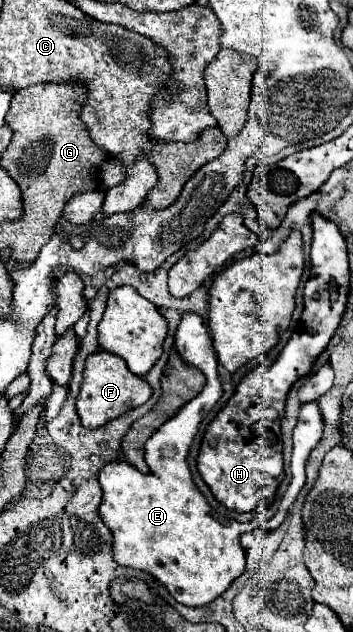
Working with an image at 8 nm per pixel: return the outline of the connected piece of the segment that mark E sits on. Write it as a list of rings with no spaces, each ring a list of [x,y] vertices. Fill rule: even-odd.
[[[184,314],[176,330],[176,350],[180,358],[198,366],[206,376],[202,392],[190,400],[174,418],[164,422],[146,442],[146,464],[150,474],[140,474],[124,460],[106,464],[100,472],[100,486],[104,490],[100,516],[114,534],[114,560],[120,566],[150,572],[166,586],[170,596],[184,606],[204,606],[224,594],[230,584],[244,572],[246,558],[240,546],[240,536],[252,530],[250,522],[230,522],[222,526],[208,510],[208,502],[194,486],[186,456],[198,432],[202,418],[214,408],[222,396],[218,378],[218,360],[212,352],[208,330],[198,314]],[[166,446],[174,448],[174,456],[162,456]]]

